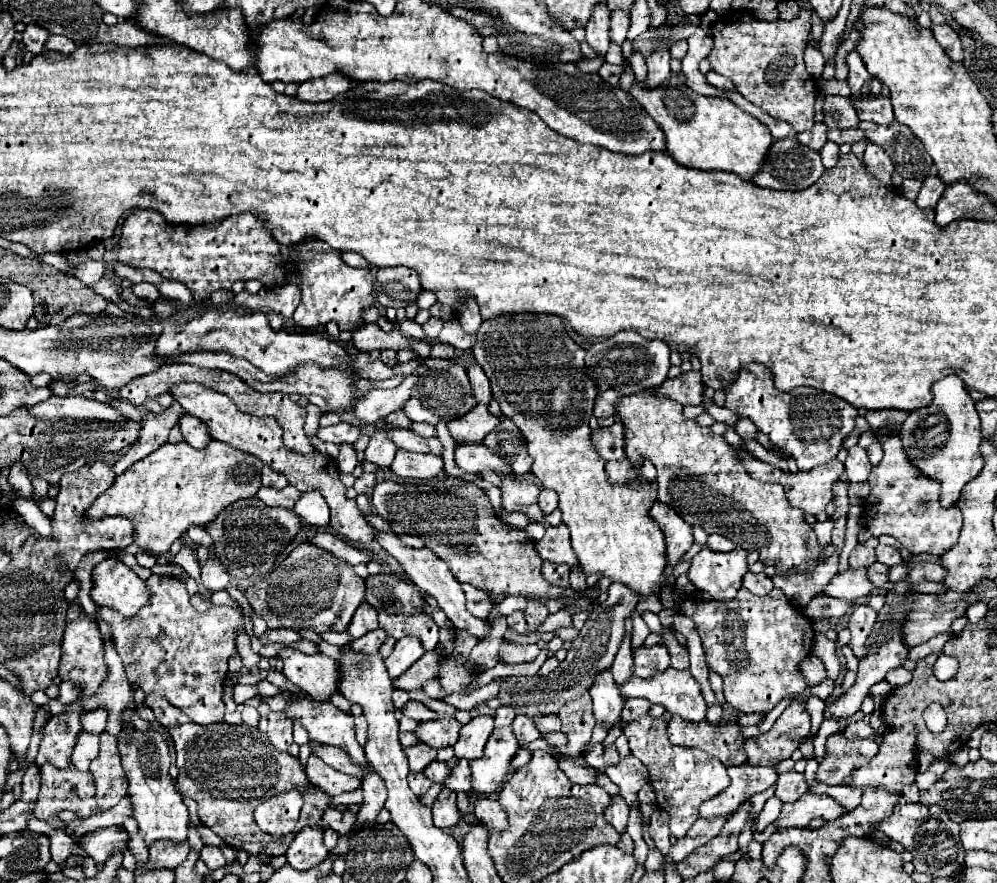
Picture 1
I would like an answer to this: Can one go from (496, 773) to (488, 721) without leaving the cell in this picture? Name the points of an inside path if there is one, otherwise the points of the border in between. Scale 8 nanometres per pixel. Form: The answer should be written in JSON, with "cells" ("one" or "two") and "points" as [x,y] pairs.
{"cells":"two","points":[[469,761],[482,757],[484,748],[495,727]]}

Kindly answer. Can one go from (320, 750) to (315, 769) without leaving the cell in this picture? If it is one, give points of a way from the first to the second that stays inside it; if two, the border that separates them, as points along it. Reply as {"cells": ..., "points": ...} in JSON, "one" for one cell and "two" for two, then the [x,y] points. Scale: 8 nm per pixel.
{"cells":"two","points":[[311,755],[315,755],[322,762],[340,772],[345,772],[361,779]]}

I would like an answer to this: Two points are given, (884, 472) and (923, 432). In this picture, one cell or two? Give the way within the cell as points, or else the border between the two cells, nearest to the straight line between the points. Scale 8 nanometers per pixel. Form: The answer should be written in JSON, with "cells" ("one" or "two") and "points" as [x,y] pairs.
{"cells":"two","points":[[900,437],[902,444],[905,446],[906,454],[909,455],[912,462],[917,464],[918,470],[921,470],[922,474],[926,476],[935,478]]}

